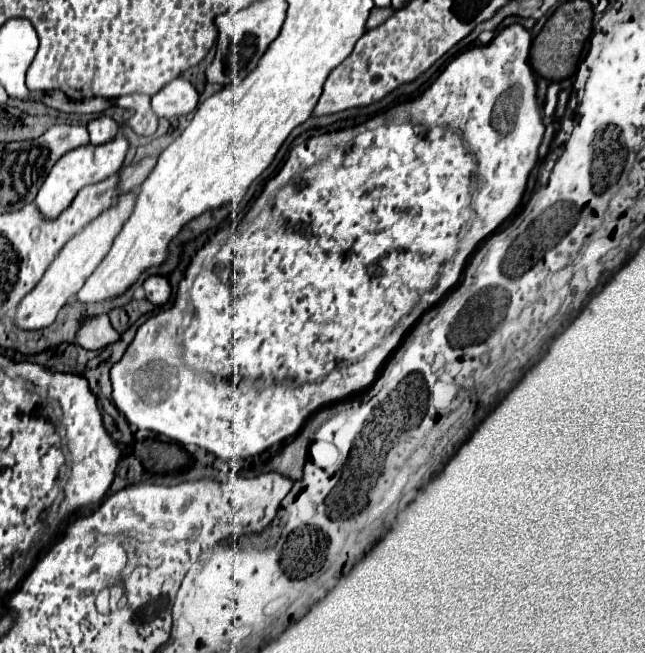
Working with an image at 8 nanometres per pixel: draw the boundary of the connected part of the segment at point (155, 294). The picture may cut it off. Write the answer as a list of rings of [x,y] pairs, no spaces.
[[[150,275],[142,287],[146,291],[146,299],[154,305],[164,305],[170,299],[170,283],[162,275]]]

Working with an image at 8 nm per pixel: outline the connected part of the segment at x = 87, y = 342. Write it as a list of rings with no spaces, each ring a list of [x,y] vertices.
[[[106,313],[82,317],[76,333],[76,343],[84,349],[102,349],[108,343],[114,343],[116,339],[120,339],[120,333],[112,327]]]

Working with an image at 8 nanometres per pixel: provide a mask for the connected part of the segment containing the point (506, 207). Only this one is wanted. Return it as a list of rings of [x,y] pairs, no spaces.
[[[512,23],[504,27],[488,45],[476,45],[458,55],[456,59],[452,59],[448,67],[438,75],[438,79],[419,97],[410,101],[400,101],[384,112],[371,116],[362,124],[330,131],[328,132],[330,135],[324,133],[318,137],[311,137],[306,143],[293,146],[280,173],[272,181],[268,181],[264,191],[252,201],[250,207],[254,213],[248,219],[242,219],[242,223],[234,229],[228,243],[230,224],[225,223],[220,230],[211,235],[209,241],[193,256],[184,279],[178,285],[172,305],[148,317],[138,327],[136,337],[132,339],[132,355],[128,355],[126,349],[124,357],[112,365],[110,369],[112,399],[116,407],[126,415],[126,419],[140,429],[170,437],[178,445],[198,445],[224,461],[246,459],[259,455],[268,447],[298,434],[304,421],[314,411],[321,409],[322,405],[345,400],[350,393],[368,388],[375,381],[374,376],[378,375],[384,359],[400,343],[404,333],[414,325],[414,321],[420,319],[424,311],[428,311],[434,303],[438,303],[448,293],[448,289],[452,289],[460,281],[468,258],[482,239],[486,239],[492,231],[496,231],[516,211],[516,207],[522,201],[530,171],[534,169],[538,159],[538,147],[546,131],[536,105],[536,83],[534,83],[536,79],[530,67],[530,45],[532,45],[530,33],[520,23]]]

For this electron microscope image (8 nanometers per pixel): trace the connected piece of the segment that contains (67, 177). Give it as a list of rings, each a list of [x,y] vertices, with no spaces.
[[[120,133],[114,139],[110,139],[108,143],[104,143],[104,145],[82,145],[82,147],[76,147],[76,149],[68,151],[50,169],[48,177],[44,179],[40,191],[38,191],[38,195],[34,199],[34,203],[40,207],[40,213],[46,219],[54,219],[56,215],[60,215],[68,207],[68,203],[72,203],[72,199],[76,197],[76,193],[82,187],[92,185],[92,183],[100,183],[100,181],[116,175],[116,171],[124,163],[124,157],[128,153],[128,147],[128,137],[124,133]]]

